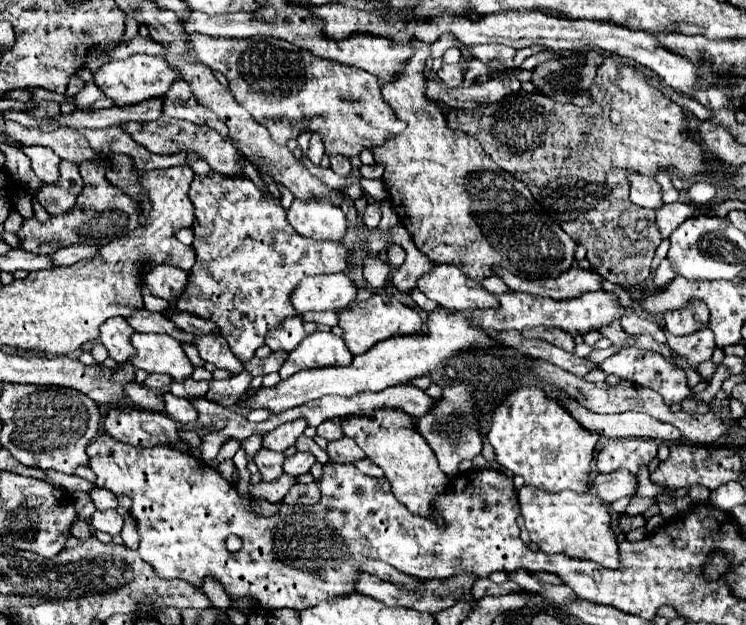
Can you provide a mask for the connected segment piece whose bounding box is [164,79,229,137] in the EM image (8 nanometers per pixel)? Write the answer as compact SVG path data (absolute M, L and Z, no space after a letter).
M178 79L172 89L164 97L164 115L176 117L176 119L186 119L196 125L204 125L215 129L222 136L228 136L229 130L226 124L210 110L209 107L200 105L192 97L192 89L188 83Z

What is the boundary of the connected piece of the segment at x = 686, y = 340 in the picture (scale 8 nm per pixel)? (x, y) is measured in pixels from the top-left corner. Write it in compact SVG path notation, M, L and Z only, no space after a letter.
M710 329L696 331L688 337L674 337L668 335L668 345L672 351L676 351L692 369L696 369L700 363L708 361L716 349L714 335Z

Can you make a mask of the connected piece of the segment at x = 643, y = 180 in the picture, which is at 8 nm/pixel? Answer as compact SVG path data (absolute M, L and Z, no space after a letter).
M628 171L626 179L628 179L628 185L630 185L630 201L634 205L650 207L650 209L656 209L656 207L662 205L660 185L652 177Z

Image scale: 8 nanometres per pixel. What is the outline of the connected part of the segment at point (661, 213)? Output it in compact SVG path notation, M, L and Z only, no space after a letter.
M680 201L670 203L670 205L664 203L660 209L656 209L655 221L658 223L660 231L662 231L662 239L666 239L684 219L688 219L696 213L698 213L698 207L686 205L686 203L680 203Z

